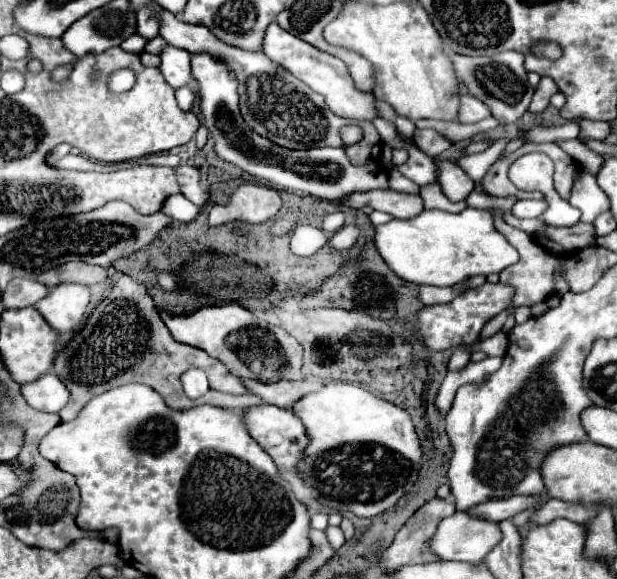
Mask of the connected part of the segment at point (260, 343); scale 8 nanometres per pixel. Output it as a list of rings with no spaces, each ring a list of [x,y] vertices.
[[[214,305],[200,307],[194,313],[172,315],[158,309],[170,335],[186,345],[204,349],[208,355],[220,359],[232,375],[242,379],[256,379],[262,383],[276,383],[280,379],[302,379],[302,347],[284,329],[254,317],[242,305]]]

